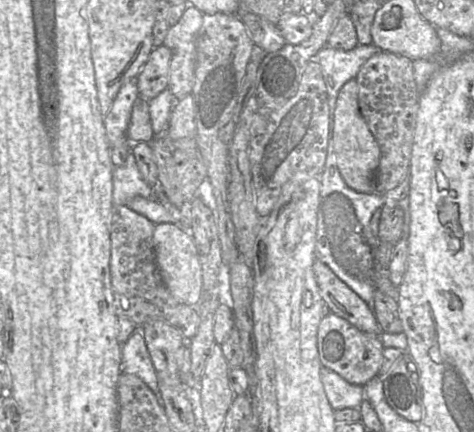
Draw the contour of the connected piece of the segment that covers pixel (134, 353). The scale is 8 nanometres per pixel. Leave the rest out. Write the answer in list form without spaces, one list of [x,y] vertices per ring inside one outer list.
[[[141,327],[121,346],[121,371],[139,377],[155,394],[157,401],[163,406],[156,370],[147,349]]]

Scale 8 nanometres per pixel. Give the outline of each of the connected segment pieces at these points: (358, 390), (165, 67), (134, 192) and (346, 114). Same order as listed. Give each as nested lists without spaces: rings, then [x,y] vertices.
[[[323,366],[320,377],[328,402],[334,411],[358,408],[364,401],[363,386],[350,384],[336,372]]]
[[[164,45],[154,47],[136,78],[139,98],[149,101],[168,88],[171,52]]]
[[[132,152],[129,153],[123,165],[114,168],[112,179],[113,206],[127,205],[135,196],[151,198],[155,192],[155,188],[143,179]]]
[[[355,79],[346,82],[338,93],[333,141],[336,163],[346,184],[360,193],[377,193],[375,174],[380,163],[381,151],[360,112],[358,84]]]

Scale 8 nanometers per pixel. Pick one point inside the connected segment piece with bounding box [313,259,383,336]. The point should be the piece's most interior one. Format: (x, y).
(343, 301)

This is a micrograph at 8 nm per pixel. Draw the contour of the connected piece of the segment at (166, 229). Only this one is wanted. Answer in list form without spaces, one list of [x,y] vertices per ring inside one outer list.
[[[158,224],[153,232],[153,244],[159,272],[171,295],[183,304],[195,306],[202,295],[202,270],[191,234],[174,224]]]

